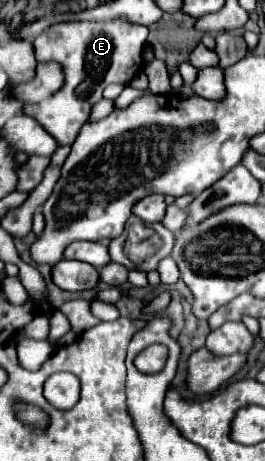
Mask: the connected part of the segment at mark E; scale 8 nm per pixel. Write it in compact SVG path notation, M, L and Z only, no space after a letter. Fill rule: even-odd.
M121 18L115 22L63 22L49 26L33 40L35 56L39 62L59 62L65 70L65 86L41 104L23 106L23 112L33 116L59 144L71 146L75 134L87 122L91 106L103 98L103 88L113 82L131 82L143 68L139 66L143 64L143 50L145 62L153 60L151 50L145 46L147 36L147 26L123 22Z

